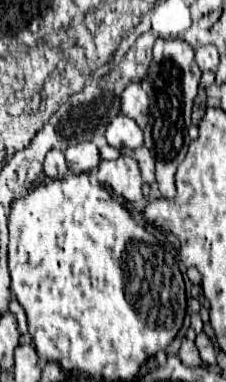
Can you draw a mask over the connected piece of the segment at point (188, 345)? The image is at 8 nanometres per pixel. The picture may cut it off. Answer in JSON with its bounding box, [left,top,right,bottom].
[179,338,201,366]

